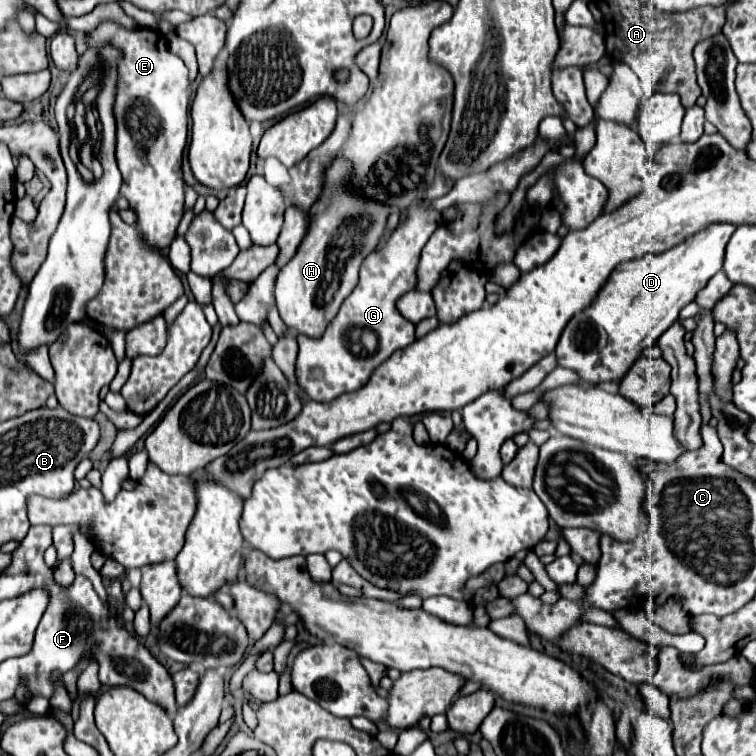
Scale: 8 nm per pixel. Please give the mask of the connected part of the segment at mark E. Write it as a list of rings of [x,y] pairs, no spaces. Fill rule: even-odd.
[[[103,21],[93,31],[85,35],[85,43],[89,49],[101,51],[111,45],[121,51],[121,59],[117,61],[117,85],[115,85],[115,105],[113,117],[117,123],[117,165],[123,175],[123,197],[131,203],[131,209],[137,213],[137,227],[145,235],[145,241],[155,249],[165,249],[175,237],[177,225],[183,217],[183,173],[181,173],[181,157],[187,143],[187,121],[189,121],[189,77],[185,63],[169,51],[167,39],[147,27],[127,29],[115,21]]]

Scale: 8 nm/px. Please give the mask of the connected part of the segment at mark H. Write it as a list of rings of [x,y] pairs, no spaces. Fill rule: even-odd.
[[[337,159],[337,163],[327,169],[323,197],[311,207],[311,229],[275,283],[277,311],[285,325],[315,339],[325,333],[345,297],[355,289],[361,261],[379,245],[389,215],[387,207],[349,195],[343,187],[343,179],[349,171],[351,165],[345,159]]]

